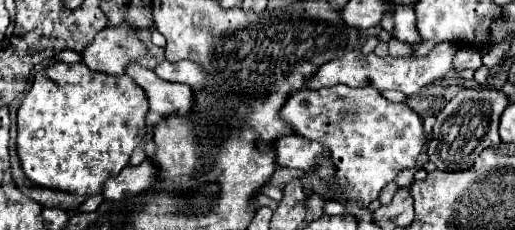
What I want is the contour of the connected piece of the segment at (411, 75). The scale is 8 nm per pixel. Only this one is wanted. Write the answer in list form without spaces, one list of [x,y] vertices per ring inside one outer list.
[[[441,42],[437,44],[427,56],[423,58],[393,58],[393,56],[385,56],[379,58],[375,54],[365,56],[361,50],[353,50],[341,58],[335,58],[327,64],[323,64],[319,68],[319,72],[307,80],[307,86],[313,90],[325,88],[325,86],[335,86],[335,84],[345,84],[345,86],[373,86],[379,92],[381,90],[401,90],[403,94],[411,96],[417,94],[423,86],[437,82],[439,78],[443,78],[447,74],[447,70],[451,70],[451,60],[453,54],[457,52],[453,42]]]

